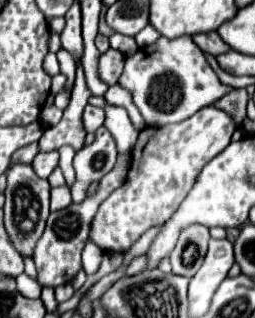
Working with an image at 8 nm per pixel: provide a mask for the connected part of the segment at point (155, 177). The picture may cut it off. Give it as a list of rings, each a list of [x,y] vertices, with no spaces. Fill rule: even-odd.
[[[217,108],[199,110],[179,124],[141,130],[131,154],[133,162],[127,174],[127,182],[111,194],[113,226],[105,226],[105,204],[101,204],[93,220],[93,242],[99,244],[105,252],[127,252],[145,230],[167,222],[185,200],[201,168],[209,162],[209,158],[213,158],[229,144],[233,132],[235,124],[231,116]],[[165,160],[171,160],[171,164]]]

